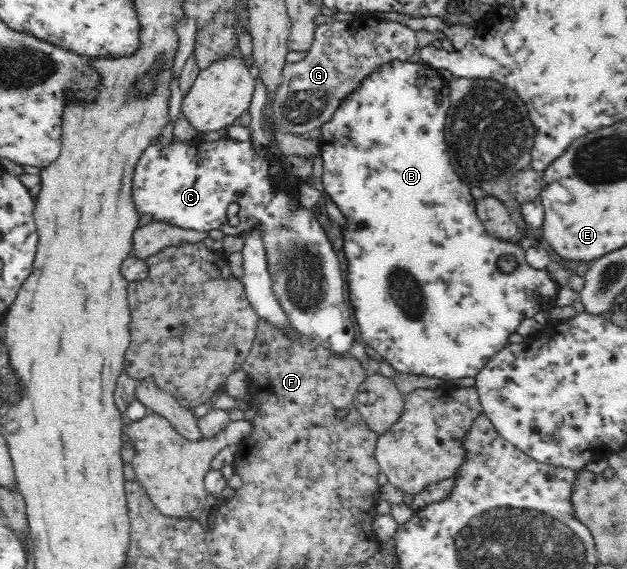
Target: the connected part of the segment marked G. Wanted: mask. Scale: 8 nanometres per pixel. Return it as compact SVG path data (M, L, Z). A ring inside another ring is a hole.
M374 17L361 19L354 19L352 21L347 22L330 22L322 24L316 27L315 30L315 44L308 50L308 54L304 56L303 60L300 60L295 63L290 63L288 61L284 64L284 72L282 77L282 86L278 88L276 92L276 100L274 100L275 104L275 116L277 120L279 120L279 128L285 130L286 132L294 133L294 134L302 134L306 136L310 130L314 130L314 128L321 128L323 124L328 123L334 116L334 114L339 110L339 107L343 104L343 100L347 99L348 96L352 95L352 92L356 92L358 88L360 88L360 84L363 84L364 80L368 78L377 68L382 67L384 64L392 63L398 60L399 62L408 62L414 54L416 54L416 50L420 47L417 32L414 31L410 26L406 24L402 24L400 22L381 22Z

